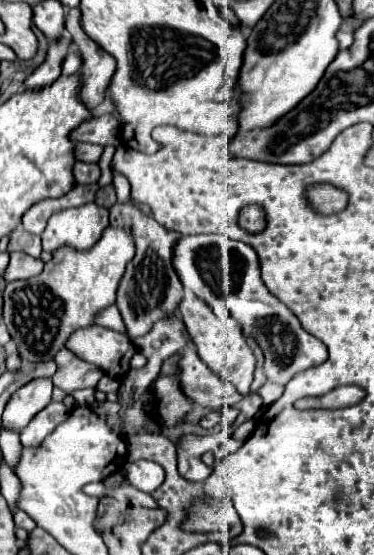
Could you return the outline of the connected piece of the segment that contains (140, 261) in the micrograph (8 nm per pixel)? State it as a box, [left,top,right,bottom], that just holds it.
[109,204,183,336]

